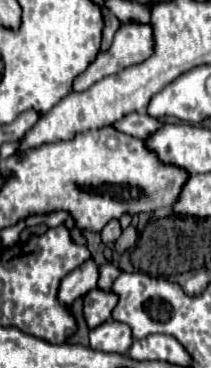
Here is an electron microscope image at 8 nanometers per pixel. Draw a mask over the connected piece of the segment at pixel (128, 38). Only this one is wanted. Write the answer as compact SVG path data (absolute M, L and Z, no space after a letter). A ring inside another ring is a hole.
M122 23L114 35L112 47L106 53L98 53L96 61L76 77L74 91L86 91L108 75L116 75L126 67L144 63L152 53L154 31L150 31L150 23Z

